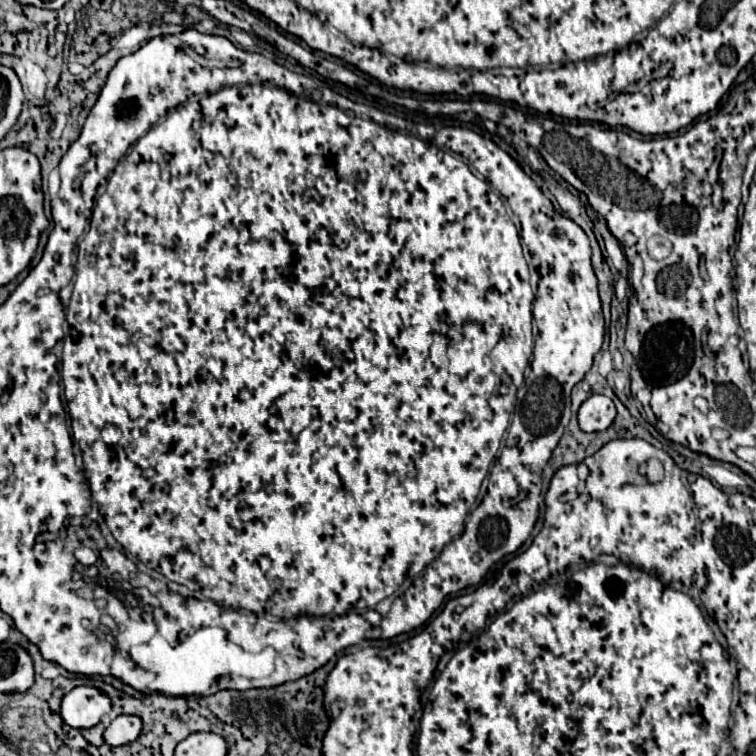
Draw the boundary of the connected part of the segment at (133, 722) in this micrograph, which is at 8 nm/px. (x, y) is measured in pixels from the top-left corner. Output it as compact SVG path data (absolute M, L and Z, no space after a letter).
M117 716L107 728L105 728L105 744L109 746L123 746L141 734L141 720L137 716Z

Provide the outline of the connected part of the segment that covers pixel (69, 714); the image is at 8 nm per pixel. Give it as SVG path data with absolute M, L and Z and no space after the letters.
M93 686L73 688L61 702L61 718L71 728L91 728L111 710L111 700Z

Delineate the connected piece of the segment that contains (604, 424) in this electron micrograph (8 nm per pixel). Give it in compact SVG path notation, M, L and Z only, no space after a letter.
M591 394L579 408L579 426L585 432L607 430L615 418L615 404L603 394Z

